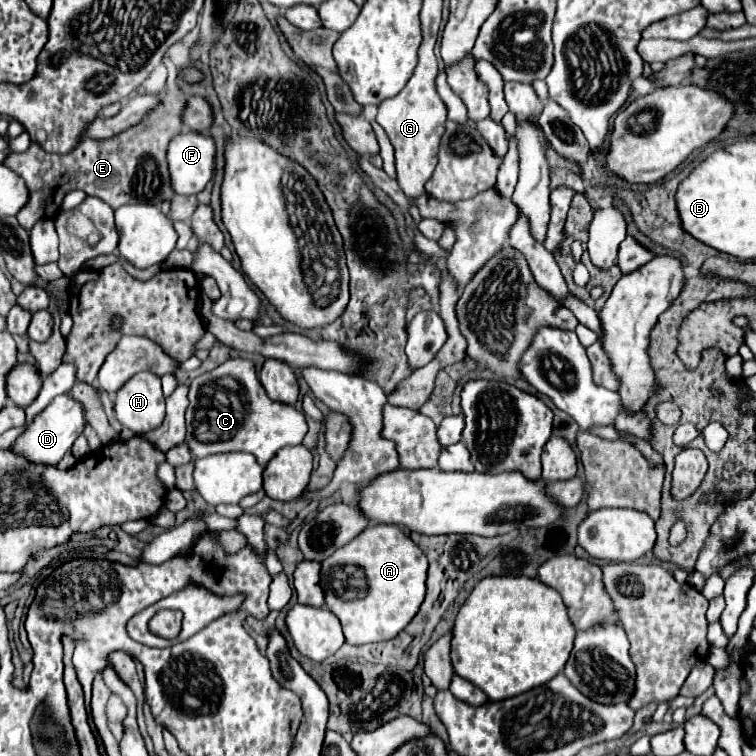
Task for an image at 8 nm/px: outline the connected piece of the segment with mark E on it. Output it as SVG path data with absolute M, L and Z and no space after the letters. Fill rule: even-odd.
M183 102L165 104L151 112L137 126L109 138L109 140L81 140L75 150L67 154L49 154L37 142L25 152L13 152L5 164L17 172L29 188L29 204L17 214L19 224L31 230L41 219L54 219L61 211L61 204L67 192L83 190L87 196L101 198L103 202L119 208L123 204L153 204L159 206L163 200L171 200L175 194L169 188L169 170L165 166L165 148L169 140L183 130L181 108ZM59 158L81 158L81 160L59 160Z

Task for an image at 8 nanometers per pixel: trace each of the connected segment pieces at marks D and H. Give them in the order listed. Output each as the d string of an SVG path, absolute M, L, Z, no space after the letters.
M63 394L63 396L57 396L43 412L39 412L35 416L33 424L23 432L23 436L19 436L15 440L15 444L11 448L21 452L27 460L33 460L35 464L55 466L65 456L65 452L71 450L73 442L83 432L85 424L87 424L87 420L85 420L83 404L73 400L69 394Z
M139 372L129 378L115 398L117 420L133 430L145 434L155 430L165 418L165 396L161 392L161 378L151 372Z

